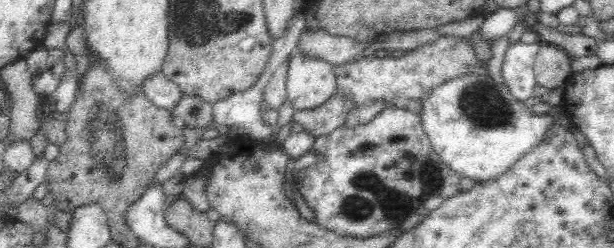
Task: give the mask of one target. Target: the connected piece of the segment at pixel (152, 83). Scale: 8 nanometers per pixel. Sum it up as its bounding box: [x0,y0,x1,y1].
[140,71,183,110]

